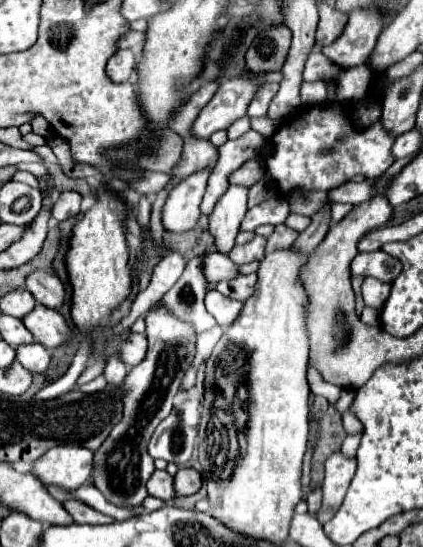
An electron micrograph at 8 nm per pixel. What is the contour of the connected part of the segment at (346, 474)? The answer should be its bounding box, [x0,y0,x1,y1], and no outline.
[317,453,355,523]

